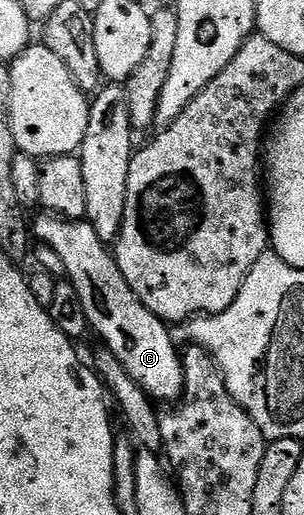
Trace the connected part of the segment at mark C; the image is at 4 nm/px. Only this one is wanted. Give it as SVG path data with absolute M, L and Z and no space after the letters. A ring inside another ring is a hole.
M49 212L39 213L39 218L32 222L32 234L35 239L41 245L52 248L52 252L56 252L60 256L61 262L64 264L66 269L66 278L76 288L76 292L80 292L80 304L84 304L84 312L86 313L86 320L91 331L94 330L102 337L101 345L105 349L112 352L112 356L116 356L116 360L120 360L120 364L124 364L124 372L128 372L128 376L132 376L132 380L136 380L136 384L140 384L140 388L147 396L150 397L155 403L161 404L161 402L170 402L166 404L174 404L181 399L182 389L184 388L184 372L182 371L182 354L180 353L179 347L176 345L174 335L171 327L167 323L163 322L162 319L157 318L154 313L141 300L136 296L136 292L132 292L132 288L128 288L128 280L124 280L124 272L120 272L118 267L118 261L114 259L111 247L107 243L100 240L100 236L96 236L96 228L92 228L92 224L85 220L71 220L69 218L60 218L56 214Z

